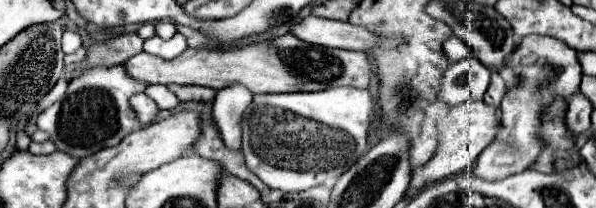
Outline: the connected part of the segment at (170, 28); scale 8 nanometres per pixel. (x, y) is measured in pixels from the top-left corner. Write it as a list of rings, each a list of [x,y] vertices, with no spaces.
[[[157,21],[155,23],[155,31],[157,31],[157,35],[161,39],[171,39],[177,29],[175,29],[175,25],[171,21]]]

